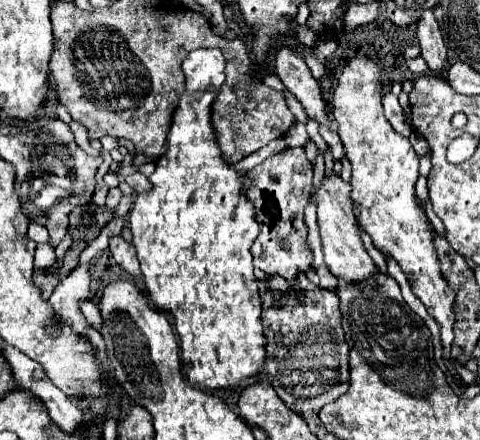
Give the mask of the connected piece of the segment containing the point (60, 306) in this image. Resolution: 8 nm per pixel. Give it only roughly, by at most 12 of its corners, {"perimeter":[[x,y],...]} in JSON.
{"perimeter":[[78,265],[48,299],[56,337],[62,323],[82,335],[86,319],[78,301],[90,297],[88,265]]}

